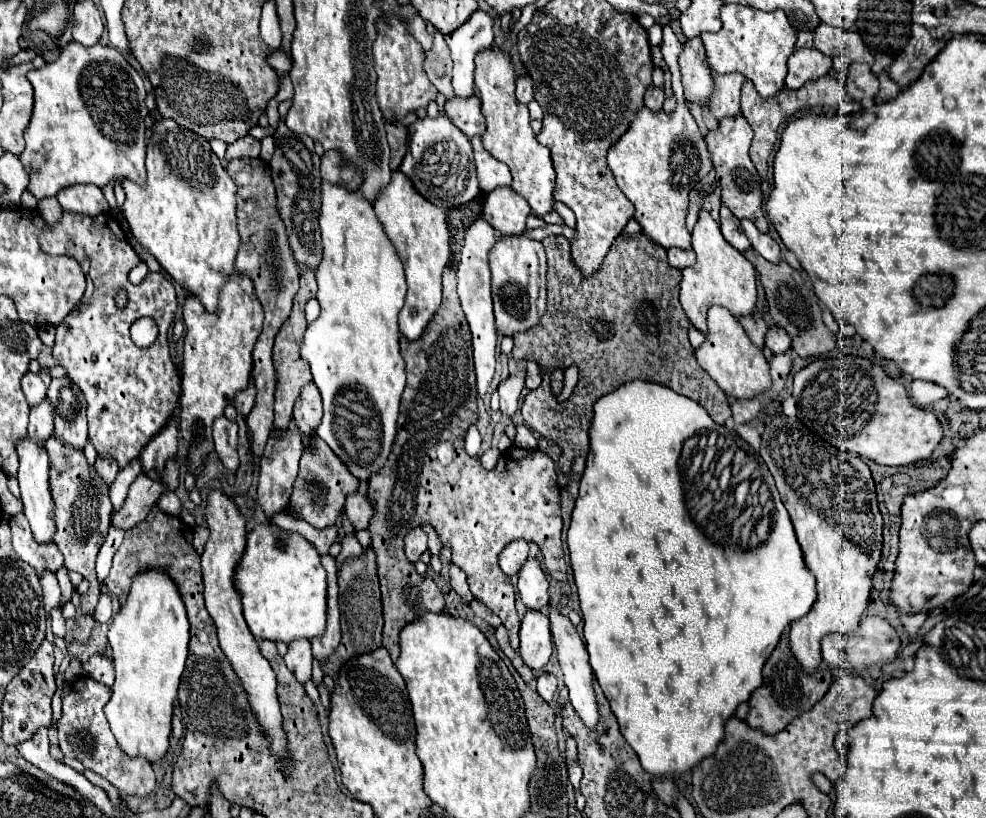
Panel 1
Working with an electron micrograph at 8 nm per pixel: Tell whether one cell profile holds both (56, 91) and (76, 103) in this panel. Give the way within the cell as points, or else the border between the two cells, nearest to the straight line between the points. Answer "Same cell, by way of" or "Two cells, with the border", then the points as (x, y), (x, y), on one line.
Same cell, by way of (67, 96)

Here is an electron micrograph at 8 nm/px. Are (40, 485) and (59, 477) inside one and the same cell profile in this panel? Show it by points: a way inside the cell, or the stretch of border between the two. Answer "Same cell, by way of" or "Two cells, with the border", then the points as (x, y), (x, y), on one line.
Two cells, with the border (44, 445), (46, 447), (50, 461), (50, 486), (52, 498), (54, 498), (55, 502), (55, 534), (53, 543)

